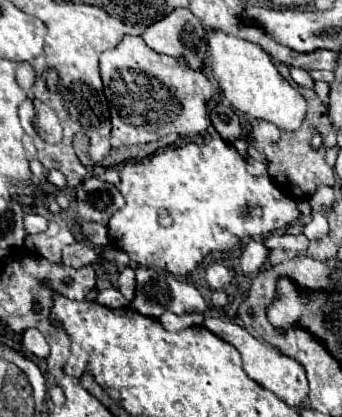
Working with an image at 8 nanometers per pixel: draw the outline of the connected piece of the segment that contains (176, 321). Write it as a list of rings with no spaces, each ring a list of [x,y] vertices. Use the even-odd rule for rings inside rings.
[[[162,313],[158,317],[160,325],[168,331],[182,331],[182,329],[188,329],[188,327],[194,327],[194,325],[200,325],[202,323],[202,315],[174,315],[174,313]]]

